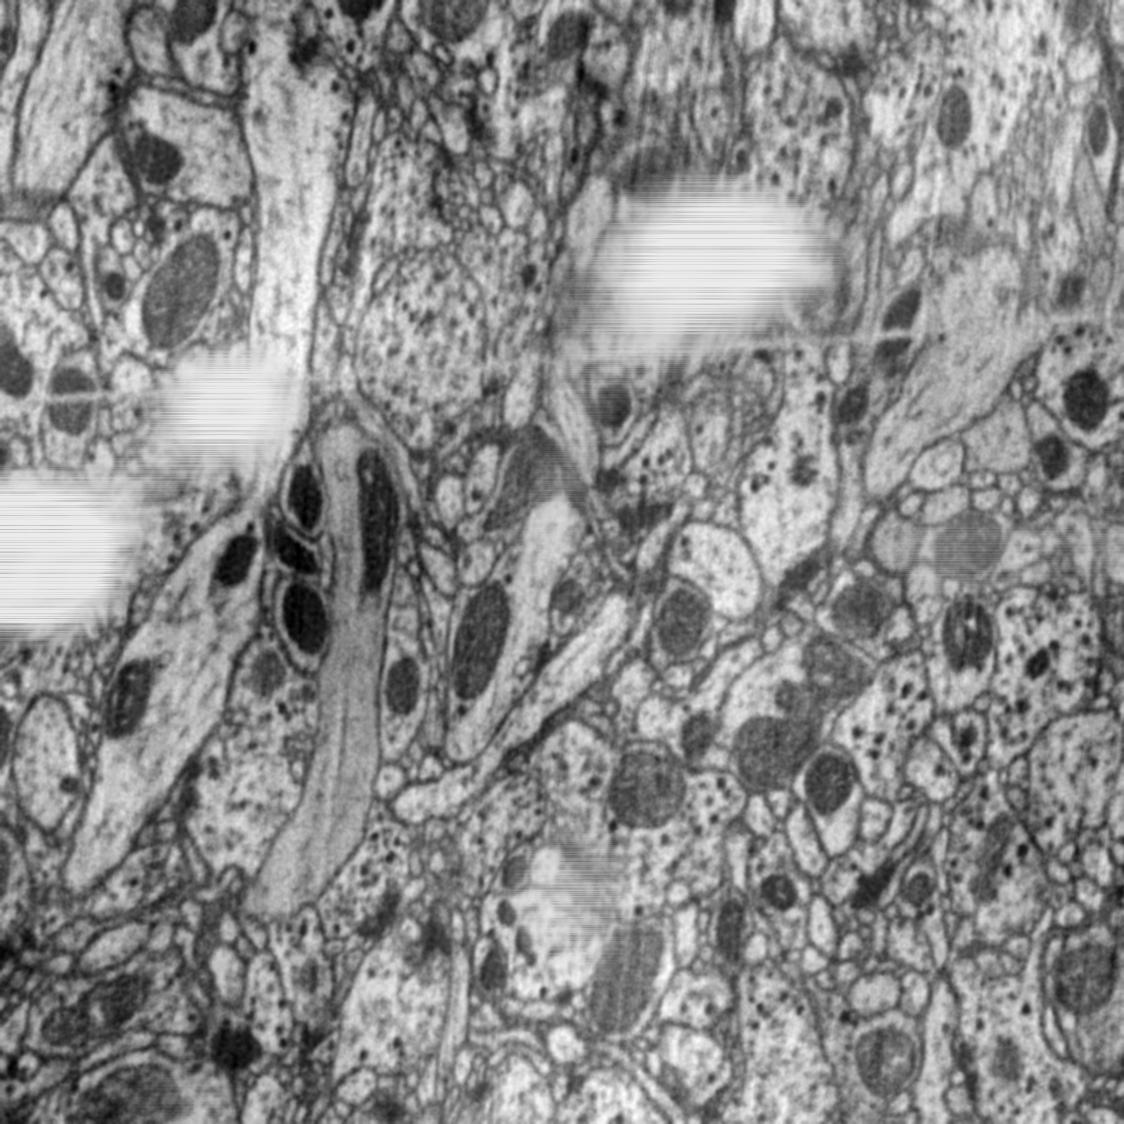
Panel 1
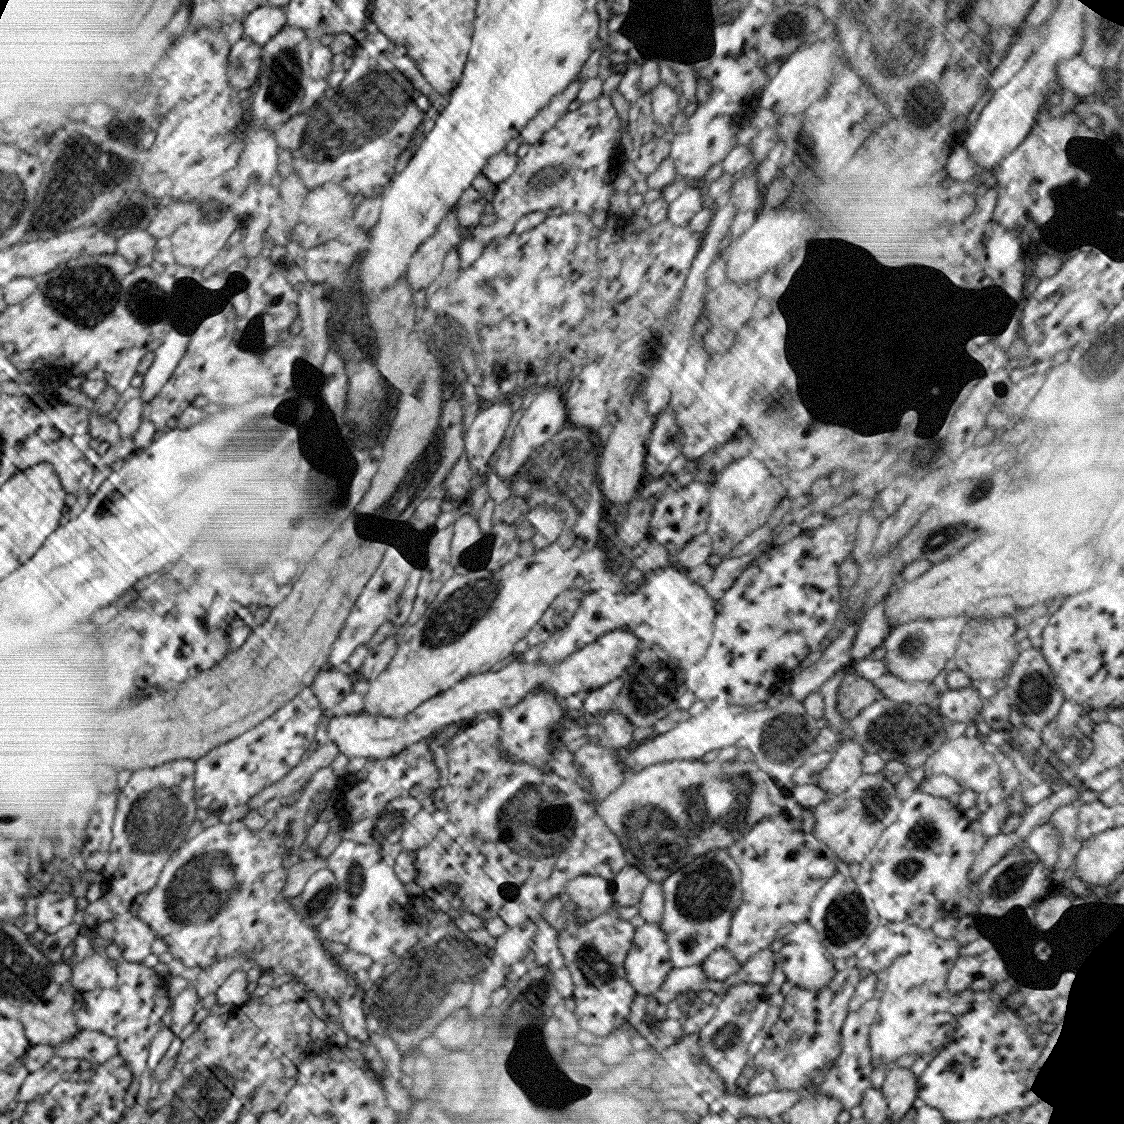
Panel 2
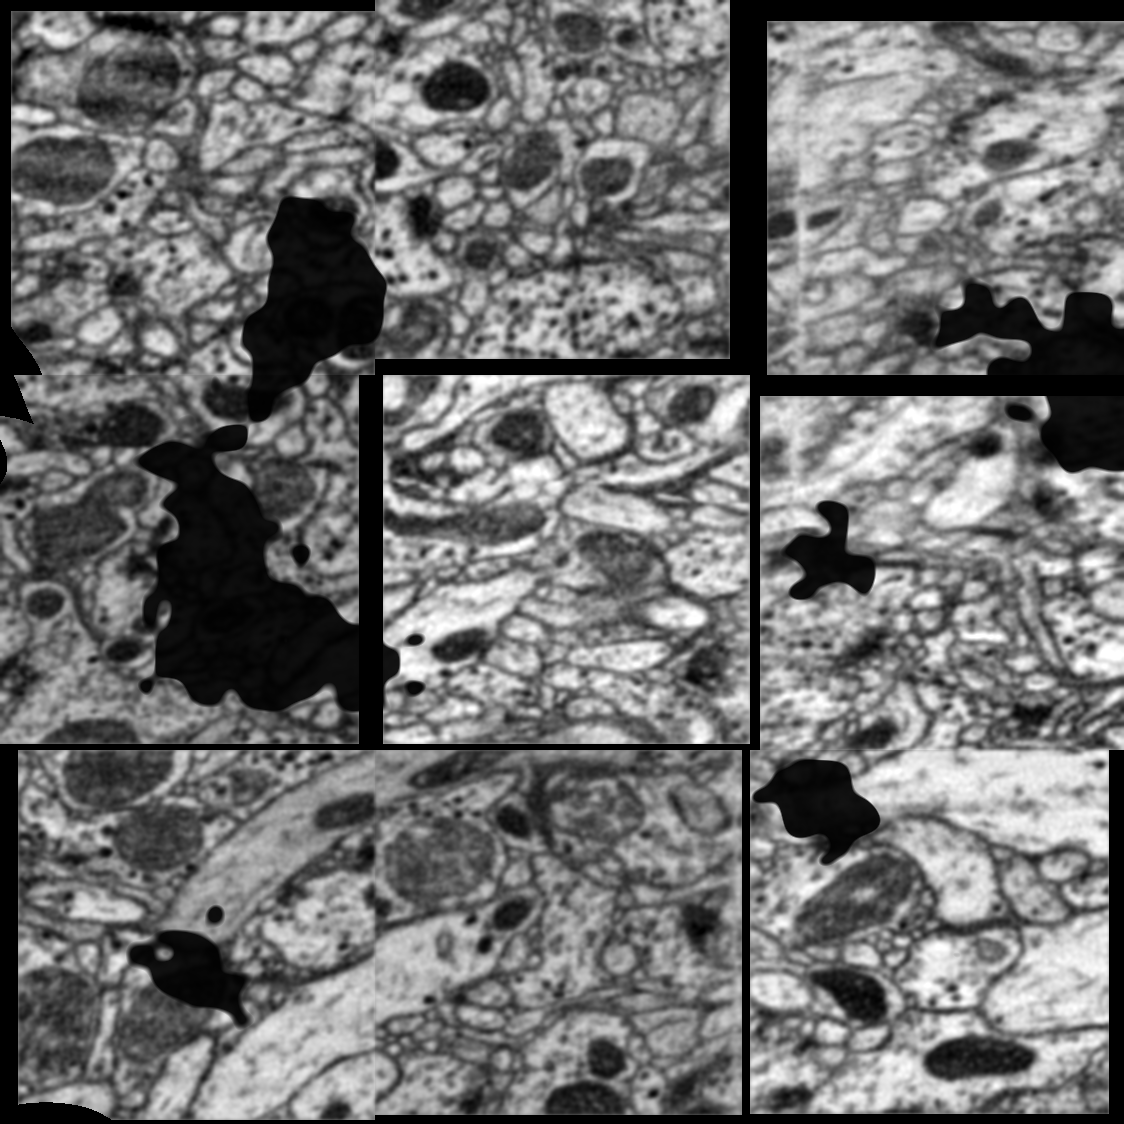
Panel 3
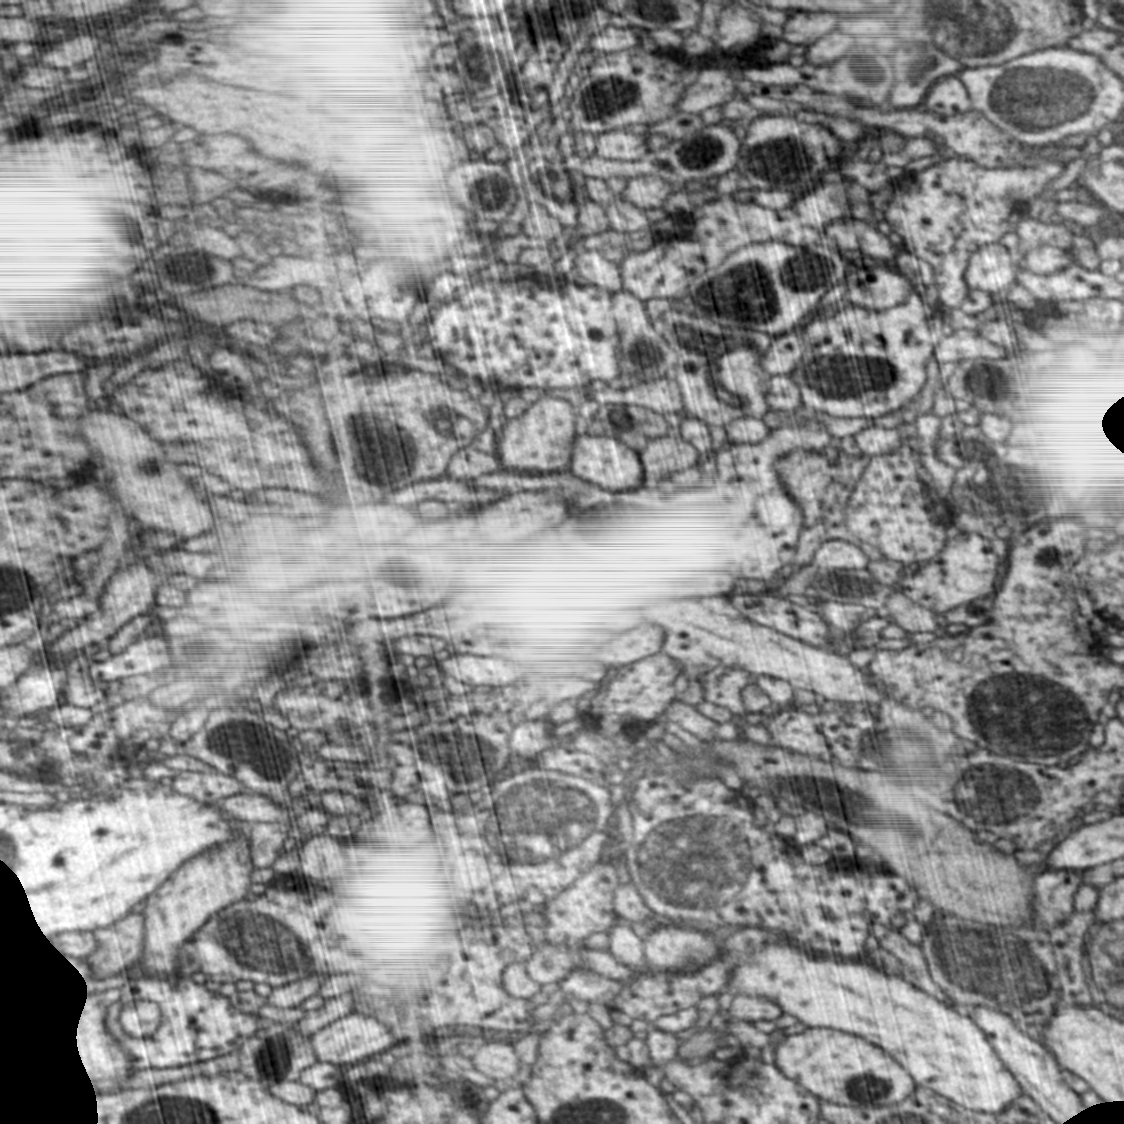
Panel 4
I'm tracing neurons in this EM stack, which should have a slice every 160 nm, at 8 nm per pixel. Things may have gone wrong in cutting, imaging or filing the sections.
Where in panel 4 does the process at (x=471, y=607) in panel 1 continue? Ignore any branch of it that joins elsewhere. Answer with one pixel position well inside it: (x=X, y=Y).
(x=704, y=633)

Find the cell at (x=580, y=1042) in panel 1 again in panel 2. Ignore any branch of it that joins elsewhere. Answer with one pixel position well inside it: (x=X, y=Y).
(x=353, y=1022)

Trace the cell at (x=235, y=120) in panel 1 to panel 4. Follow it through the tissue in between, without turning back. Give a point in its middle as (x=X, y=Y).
(x=206, y=884)

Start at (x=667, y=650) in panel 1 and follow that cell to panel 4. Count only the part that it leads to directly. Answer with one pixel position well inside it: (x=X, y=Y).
(x=637, y=426)

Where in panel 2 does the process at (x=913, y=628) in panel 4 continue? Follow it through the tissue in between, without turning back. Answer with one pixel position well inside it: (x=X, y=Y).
(x=298, y=875)

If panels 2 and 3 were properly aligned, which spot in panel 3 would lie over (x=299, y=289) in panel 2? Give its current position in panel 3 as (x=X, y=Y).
(x=681, y=921)

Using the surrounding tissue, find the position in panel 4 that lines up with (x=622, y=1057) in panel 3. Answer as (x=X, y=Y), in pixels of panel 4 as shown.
(x=534, y=1075)

